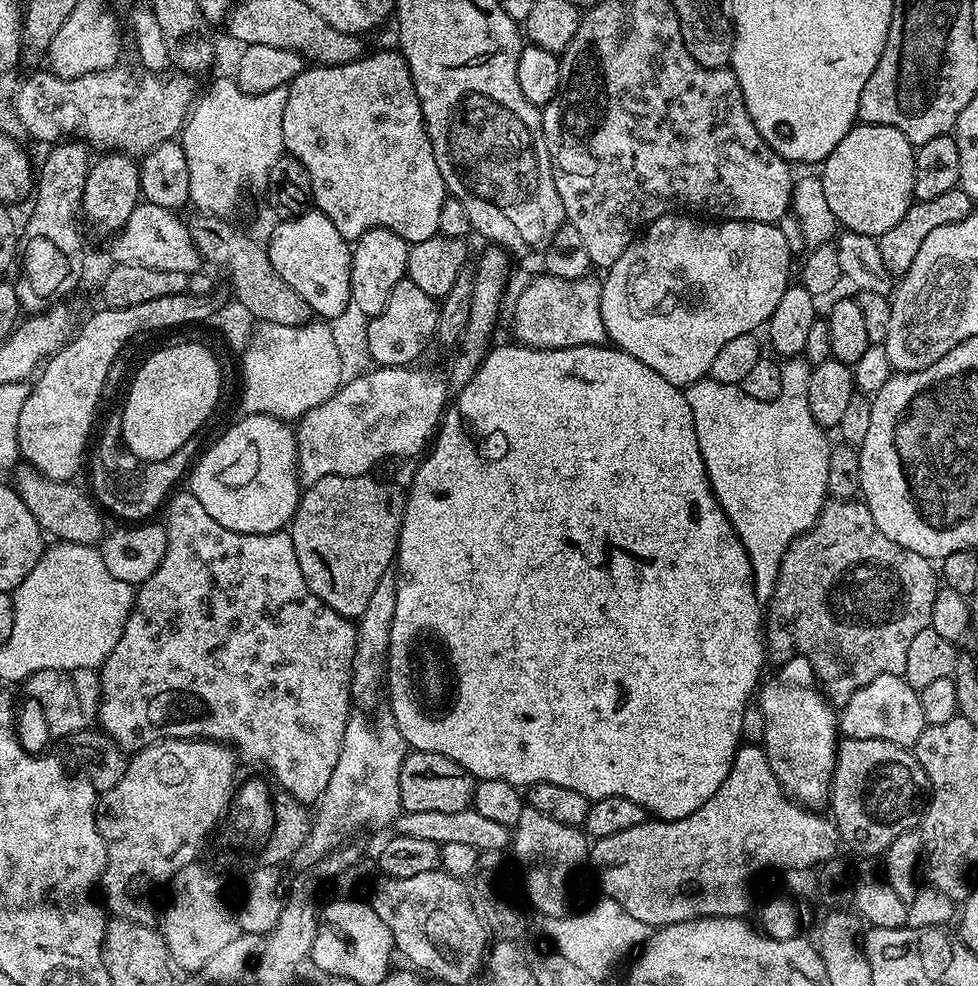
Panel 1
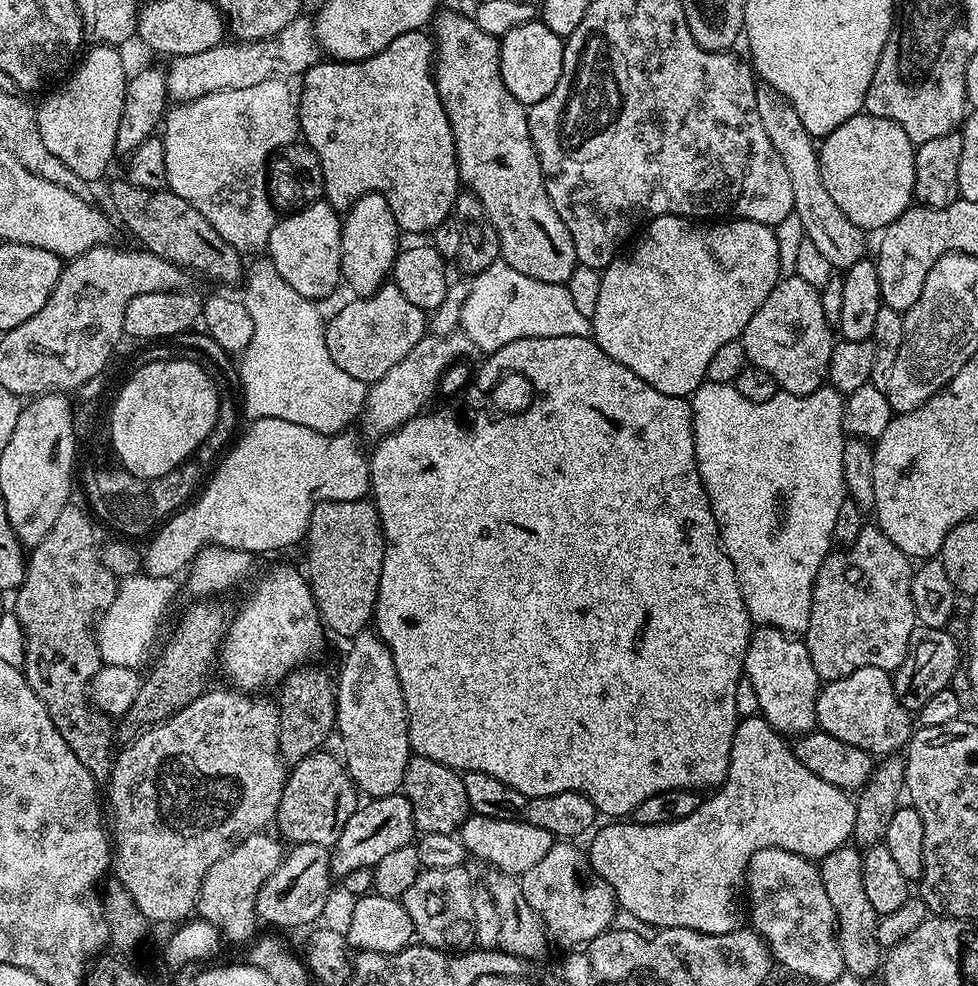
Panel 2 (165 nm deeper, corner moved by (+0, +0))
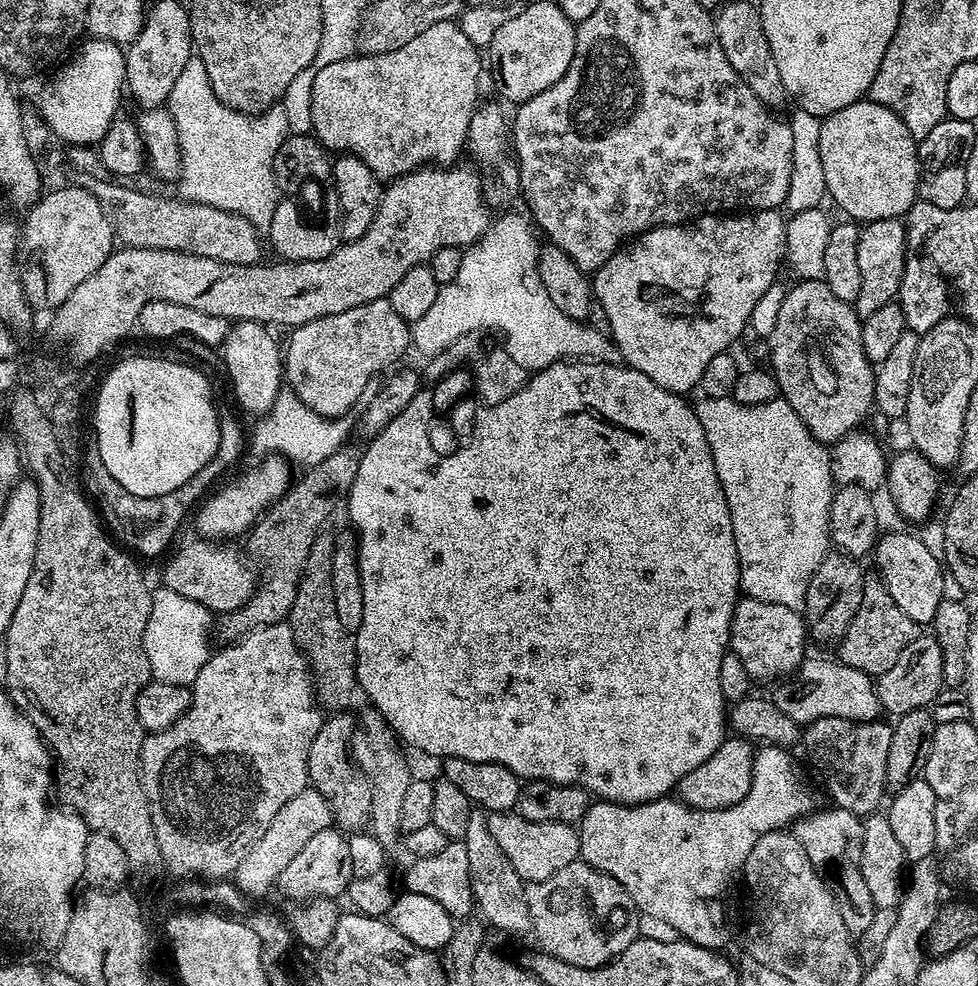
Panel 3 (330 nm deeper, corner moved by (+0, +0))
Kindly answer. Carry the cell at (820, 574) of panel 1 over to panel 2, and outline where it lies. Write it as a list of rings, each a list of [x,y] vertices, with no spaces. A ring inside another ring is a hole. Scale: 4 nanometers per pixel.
[[[866,526],[854,543],[843,550],[833,550],[822,562],[812,591],[812,617],[802,639],[814,662],[814,670],[821,681],[841,680],[866,666],[884,668],[889,674],[906,658],[908,640],[918,627],[912,601],[912,574],[914,564],[910,557],[898,550],[878,526]]]

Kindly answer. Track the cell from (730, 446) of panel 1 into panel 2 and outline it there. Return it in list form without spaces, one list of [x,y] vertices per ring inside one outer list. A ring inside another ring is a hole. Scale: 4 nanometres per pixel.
[[[705,382],[692,393],[692,429],[694,430],[694,454],[698,462],[698,474],[702,478],[702,486],[708,495],[708,501],[714,514],[716,529],[720,535],[720,544],[734,566],[734,574],[738,578],[738,586],[742,590],[742,602],[746,602],[748,616],[753,625],[765,628],[777,628],[789,634],[807,632],[812,617],[812,591],[818,578],[818,570],[822,562],[833,551],[834,522],[838,522],[838,510],[842,510],[842,502],[846,499],[844,479],[842,478],[842,450],[846,433],[844,430],[845,397],[831,386],[819,388],[805,396],[776,391],[770,402],[750,402],[738,394],[735,383],[719,384]]]

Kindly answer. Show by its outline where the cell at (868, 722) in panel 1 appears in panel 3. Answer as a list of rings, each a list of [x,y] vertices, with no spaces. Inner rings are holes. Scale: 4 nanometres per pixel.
[[[806,658],[795,675],[777,683],[776,693],[771,693],[770,698],[778,710],[782,710],[782,714],[790,714],[790,718],[794,718],[794,722],[801,726],[812,724],[820,718],[842,718],[858,723],[879,721],[882,709],[873,677],[832,660]]]

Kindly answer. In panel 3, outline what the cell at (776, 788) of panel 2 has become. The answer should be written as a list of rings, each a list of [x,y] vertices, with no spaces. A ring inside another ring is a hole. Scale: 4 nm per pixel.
[[[779,746],[773,747],[771,752],[772,764],[755,765],[746,798],[722,810],[698,810],[681,804],[676,798],[661,798],[645,804],[594,802],[578,825],[580,859],[614,877],[643,915],[670,922],[680,937],[692,944],[723,949],[728,940],[728,908],[724,905],[724,895],[732,884],[732,876],[741,875],[750,850],[754,850],[754,842],[758,842],[762,834],[795,825],[817,807],[811,786],[804,781],[799,766],[788,757],[789,753]]]

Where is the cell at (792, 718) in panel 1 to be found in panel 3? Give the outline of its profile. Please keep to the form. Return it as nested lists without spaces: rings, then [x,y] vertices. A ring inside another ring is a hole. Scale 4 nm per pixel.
[[[744,596],[737,600],[734,618],[730,626],[730,652],[746,666],[746,674],[750,674],[753,681],[779,681],[788,678],[799,669],[800,663],[806,659],[804,647],[810,644],[810,633],[806,627],[806,620],[797,609],[790,606],[778,606],[775,602],[758,602],[758,598]]]

